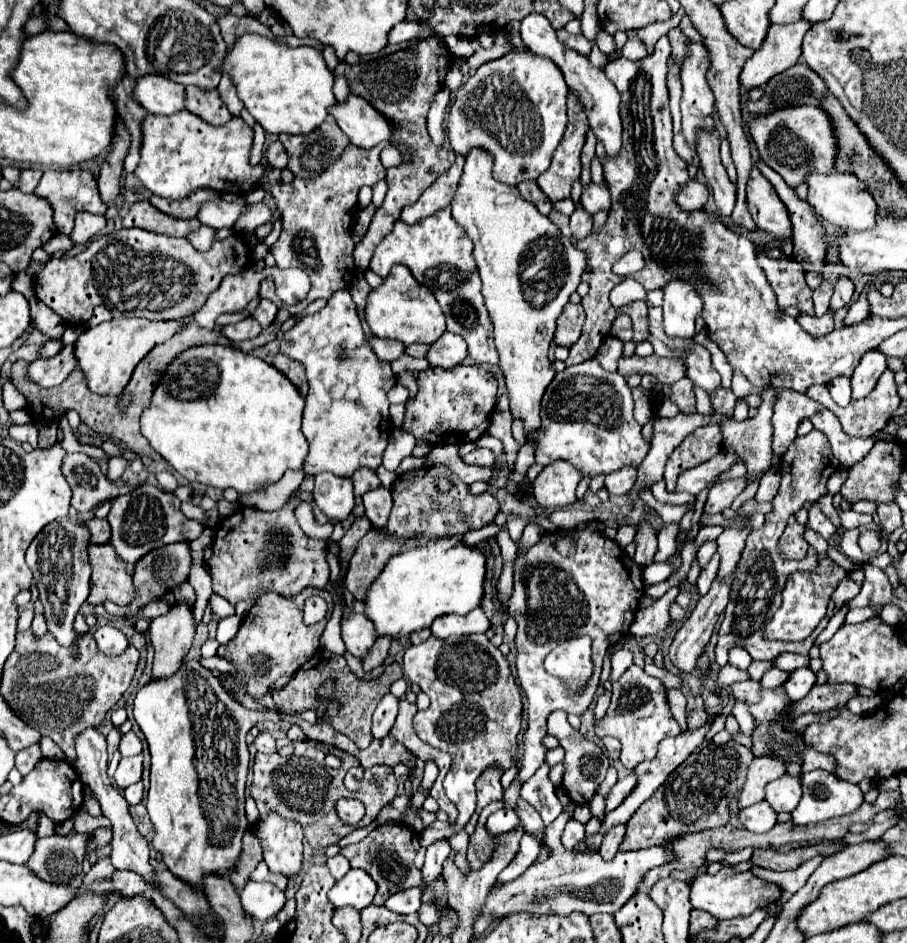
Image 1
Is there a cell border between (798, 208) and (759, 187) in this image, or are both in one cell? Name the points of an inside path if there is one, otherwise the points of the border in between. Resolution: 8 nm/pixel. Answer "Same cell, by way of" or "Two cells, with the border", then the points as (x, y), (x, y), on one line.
Two cells, with the border (755, 166), (759, 167), (762, 175), (771, 183), (778, 197), (786, 206), (793, 229), (792, 239)

